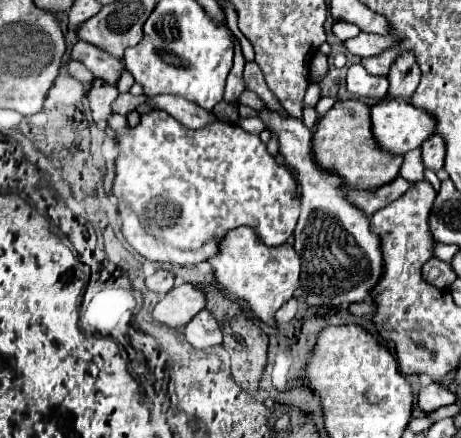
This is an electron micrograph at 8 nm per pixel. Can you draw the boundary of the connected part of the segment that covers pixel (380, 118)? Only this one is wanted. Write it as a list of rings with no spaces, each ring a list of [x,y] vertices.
[[[383,100],[375,106],[371,106],[371,120],[373,120],[373,136],[379,142],[381,148],[393,152],[393,154],[405,154],[413,148],[419,148],[429,136],[435,134],[437,120],[425,112],[423,108],[417,108],[409,104],[407,100]]]

